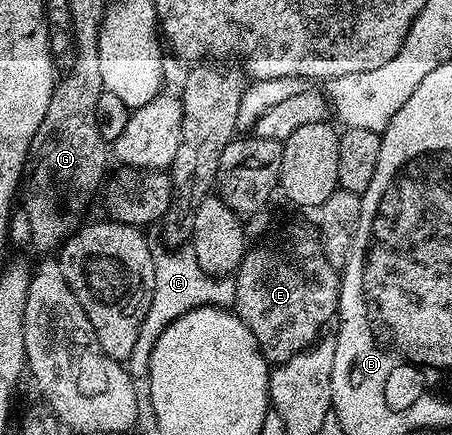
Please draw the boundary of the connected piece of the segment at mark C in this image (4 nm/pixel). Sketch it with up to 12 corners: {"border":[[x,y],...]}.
{"border":[[193,248],[153,253],[154,293],[130,379],[149,381],[160,334],[194,308],[234,307],[233,279],[200,270]]}

